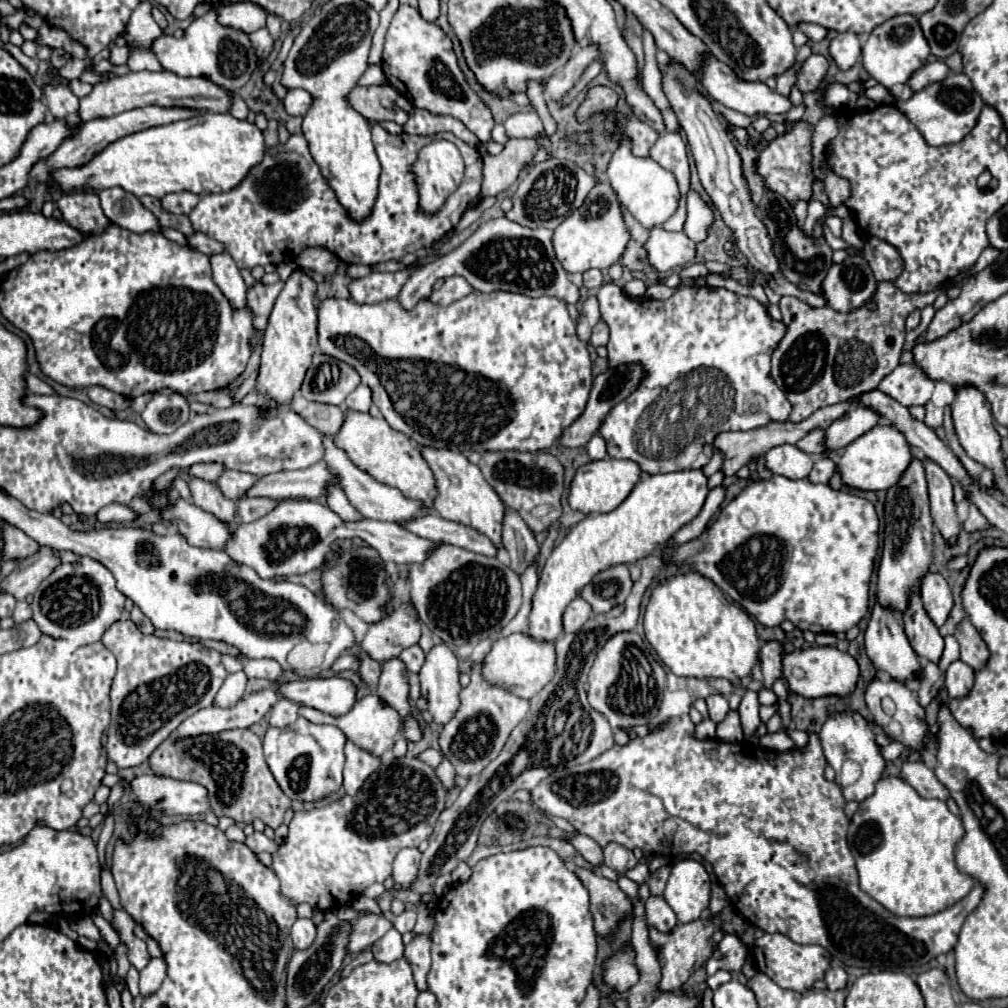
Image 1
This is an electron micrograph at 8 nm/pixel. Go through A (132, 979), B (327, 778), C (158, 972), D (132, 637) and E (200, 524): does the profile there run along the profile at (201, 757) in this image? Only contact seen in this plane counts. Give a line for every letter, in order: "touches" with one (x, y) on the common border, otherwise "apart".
A: apart
B: touches (272, 773)
C: apart
D: touches (158, 746)
E: apart

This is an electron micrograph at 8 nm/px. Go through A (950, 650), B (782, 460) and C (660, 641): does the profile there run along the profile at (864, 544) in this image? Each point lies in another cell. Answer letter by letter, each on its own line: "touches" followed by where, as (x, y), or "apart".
A: apart
B: touches (789, 477)
C: touches (725, 595)

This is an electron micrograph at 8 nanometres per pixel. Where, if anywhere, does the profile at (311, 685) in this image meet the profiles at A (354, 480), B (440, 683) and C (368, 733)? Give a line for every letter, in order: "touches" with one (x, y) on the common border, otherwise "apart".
A: apart
B: apart
C: touches (324, 712)

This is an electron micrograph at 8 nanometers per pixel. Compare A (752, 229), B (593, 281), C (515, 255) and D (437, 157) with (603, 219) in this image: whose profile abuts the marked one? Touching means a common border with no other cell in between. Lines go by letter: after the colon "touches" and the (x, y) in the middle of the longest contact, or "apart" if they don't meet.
A: apart
B: touches (591, 268)
C: touches (556, 256)
D: apart

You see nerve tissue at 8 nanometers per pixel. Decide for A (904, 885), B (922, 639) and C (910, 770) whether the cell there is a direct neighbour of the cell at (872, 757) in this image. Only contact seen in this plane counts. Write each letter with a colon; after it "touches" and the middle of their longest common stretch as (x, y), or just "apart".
A: touches (870, 792)
B: apart
C: apart

